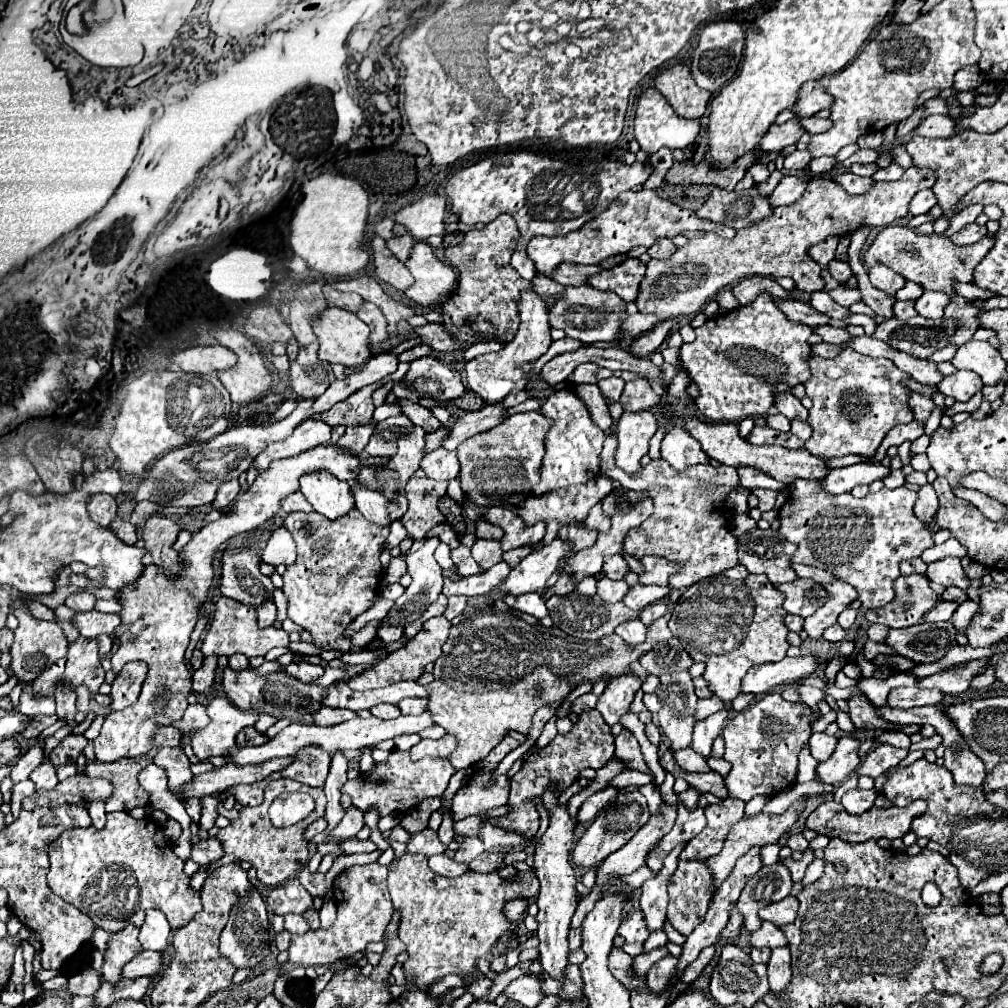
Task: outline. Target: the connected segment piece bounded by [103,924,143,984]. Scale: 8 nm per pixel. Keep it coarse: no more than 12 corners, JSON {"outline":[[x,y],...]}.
{"outline":[[129,924],[111,936],[103,978],[121,980],[121,968],[143,950],[139,928]]}

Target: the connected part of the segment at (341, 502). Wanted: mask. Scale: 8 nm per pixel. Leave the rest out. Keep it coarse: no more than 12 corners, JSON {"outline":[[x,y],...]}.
{"outline":[[329,472],[301,478],[315,512],[335,520],[355,508],[351,486]]}

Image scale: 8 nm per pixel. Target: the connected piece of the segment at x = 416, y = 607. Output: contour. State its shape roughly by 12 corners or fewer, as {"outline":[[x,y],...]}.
{"outline":[[429,538],[407,554],[413,578],[395,608],[381,620],[391,626],[415,622],[443,588],[441,566]]}

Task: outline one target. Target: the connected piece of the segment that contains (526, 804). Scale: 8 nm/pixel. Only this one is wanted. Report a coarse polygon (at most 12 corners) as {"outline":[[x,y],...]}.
{"outline":[[583,712],[571,734],[555,736],[511,778],[495,826],[533,838],[533,800],[549,784],[563,792],[581,770],[615,752],[611,726]]}

